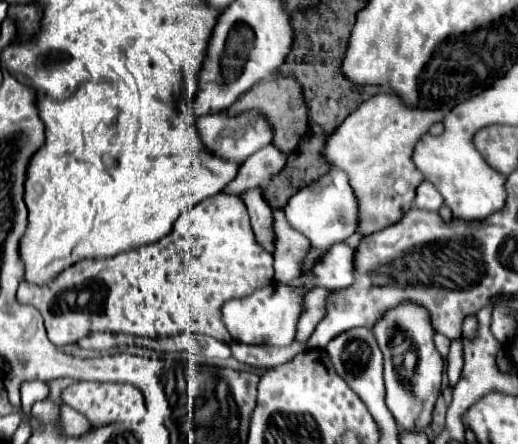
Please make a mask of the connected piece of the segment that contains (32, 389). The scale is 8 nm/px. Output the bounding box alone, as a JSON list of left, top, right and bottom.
[20,381,48,417]

